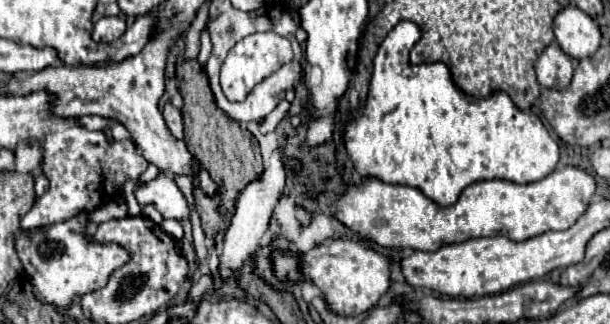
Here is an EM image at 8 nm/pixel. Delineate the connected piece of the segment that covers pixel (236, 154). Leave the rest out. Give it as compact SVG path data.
M181 60L177 66L177 78L179 80L179 92L183 96L183 120L185 120L185 142L189 144L189 150L205 168L209 168L209 174L217 184L221 184L221 192L209 200L201 188L195 186L195 202L197 212L201 216L201 226L205 228L205 234L215 238L219 230L225 230L229 226L229 216L233 216L233 204L237 196L241 194L241 188L253 180L253 176L261 174L263 160L259 152L259 142L251 132L241 130L241 126L231 120L217 104L215 96L209 88L209 78L205 68L197 60Z

